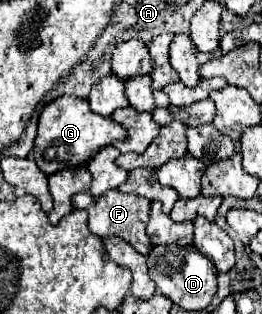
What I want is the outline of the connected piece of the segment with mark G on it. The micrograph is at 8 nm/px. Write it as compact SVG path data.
M62 96L52 100L44 106L38 120L38 134L34 140L34 162L44 174L54 174L68 168L80 168L86 166L100 148L112 144L114 140L124 140L128 132L124 132L122 124L116 124L112 118L98 116L90 110L90 104L86 98L76 96Z

